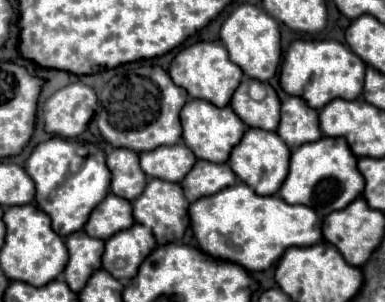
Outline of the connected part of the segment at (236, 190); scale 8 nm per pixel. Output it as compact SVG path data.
M237 182L189 208L197 246L213 258L231 260L249 272L267 270L291 246L313 246L323 240L321 218L303 204L287 204L279 196L259 196L245 182Z

